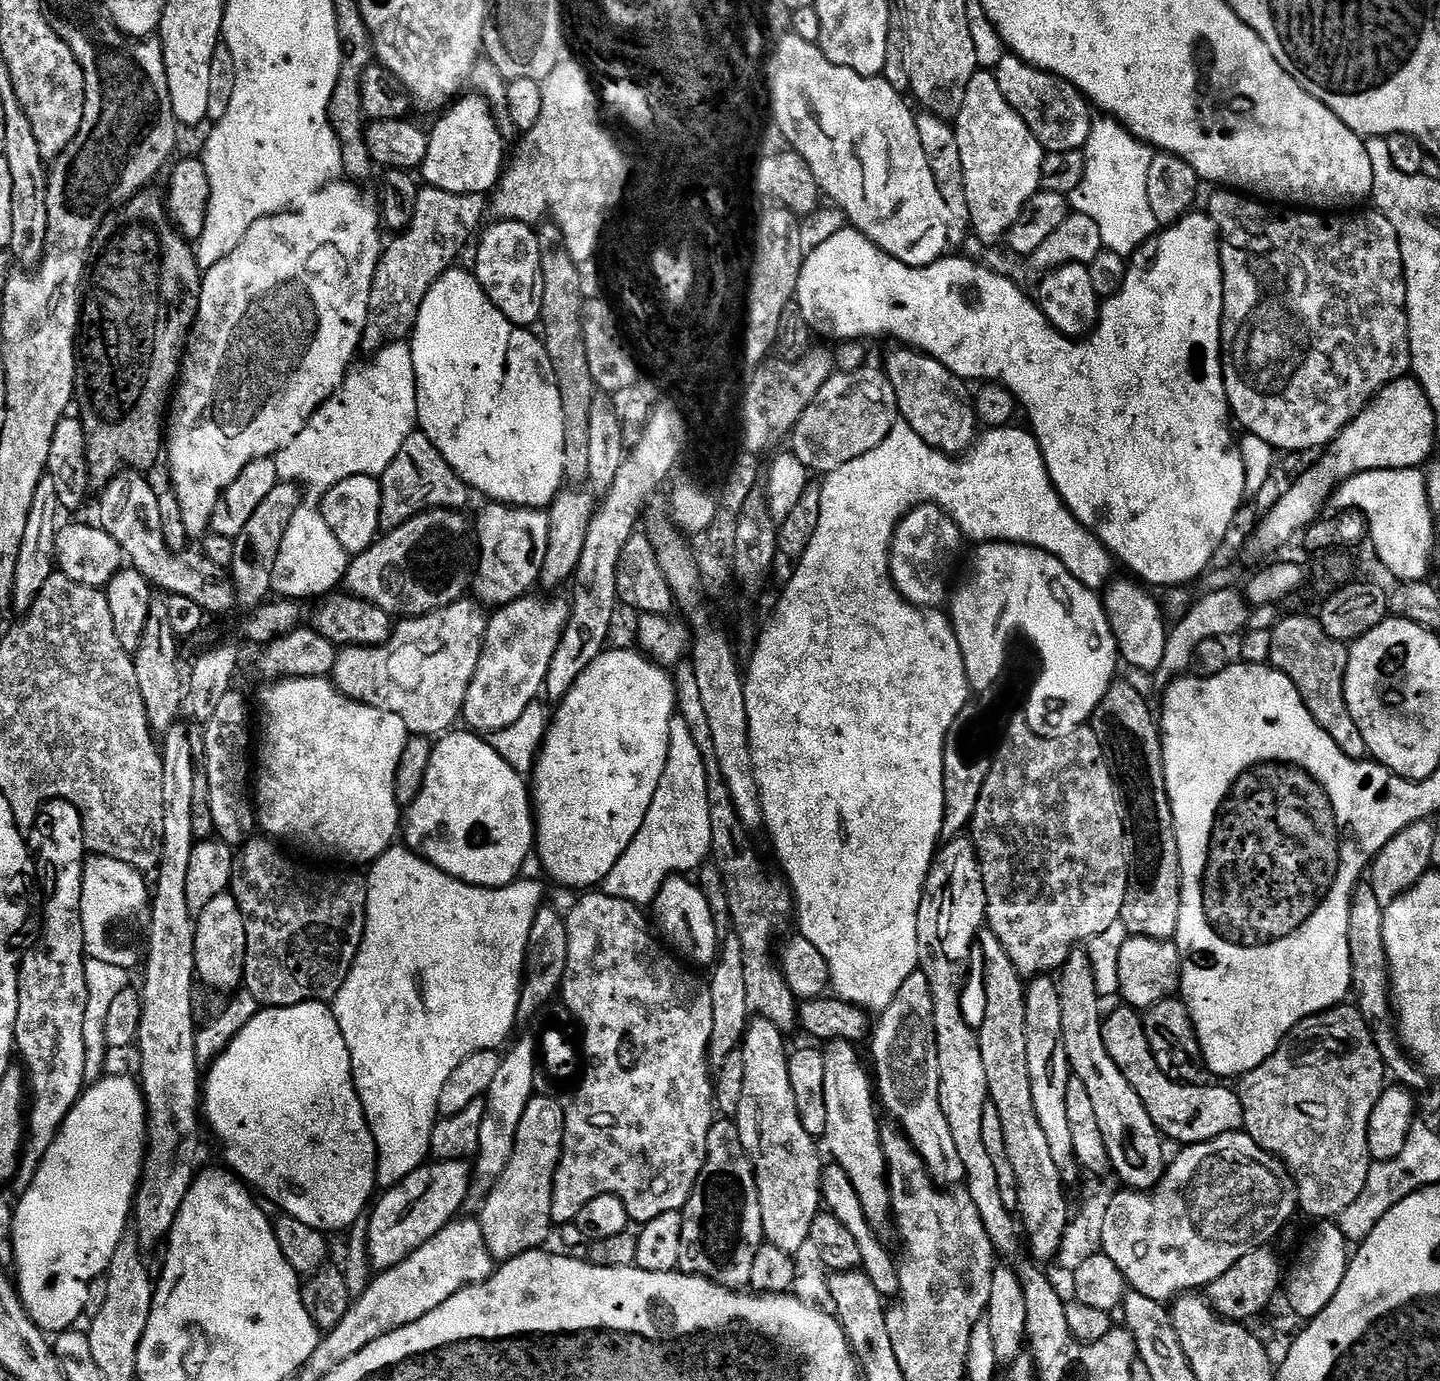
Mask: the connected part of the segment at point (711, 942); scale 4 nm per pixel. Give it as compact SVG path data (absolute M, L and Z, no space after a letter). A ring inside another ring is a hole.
M683 875L671 876L663 884L660 893L656 895L654 924L657 929L660 927L664 931L663 939L685 961L693 960L693 962L688 961L693 965L708 964L707 966L712 966L715 965L718 955L718 933L714 926L714 918L710 914L710 906L702 894L699 883L692 881L691 884L688 880L691 879L685 878Z

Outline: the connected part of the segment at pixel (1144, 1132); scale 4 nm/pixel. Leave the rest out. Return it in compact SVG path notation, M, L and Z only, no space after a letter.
M1077 946L1072 949L1068 961L1058 972L1058 987L1062 1002L1062 1042L1066 1046L1066 1058L1071 1075L1086 1085L1094 1115L1098 1118L1098 1130L1102 1130L1102 1142L1106 1142L1106 1154L1111 1171L1121 1180L1123 1187L1138 1192L1148 1192L1164 1177L1165 1141L1154 1126L1142 1098L1134 1094L1134 1086L1126 1082L1126 1074L1114 1066L1114 1058L1106 1054L1106 1042L1102 1042L1102 997L1096 985L1096 975L1087 951Z

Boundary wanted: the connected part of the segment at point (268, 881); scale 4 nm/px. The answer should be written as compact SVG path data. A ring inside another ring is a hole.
M249 839L235 853L232 862L230 891L246 922L243 987L254 994L264 1008L285 1008L312 1000L331 1002L342 982L346 982L364 937L364 920L368 916L365 881L356 876L319 876L316 872L307 872L290 857L283 856L271 839L256 839Z

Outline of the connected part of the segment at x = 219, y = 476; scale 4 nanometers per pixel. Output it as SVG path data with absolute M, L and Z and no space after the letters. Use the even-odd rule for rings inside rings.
M333 182L319 192L311 193L306 200L308 208L302 209L301 212L289 210L280 213L279 216L267 216L254 222L254 226L246 230L242 242L238 242L236 249L222 262L203 273L198 314L192 324L192 331L188 333L178 383L170 400L170 411L166 416L166 463L172 479L172 493L178 498L182 522L186 522L189 537L200 538L209 531L211 516L218 506L220 496L238 478L248 463L264 457L275 457L282 449L287 448L290 442L294 442L298 434L302 434L313 414L340 389L353 363L351 360L355 358L356 351L361 351L370 306L370 286L374 282L376 267L382 255L382 221L377 205L373 201L371 204L360 188L363 187L352 182Z

